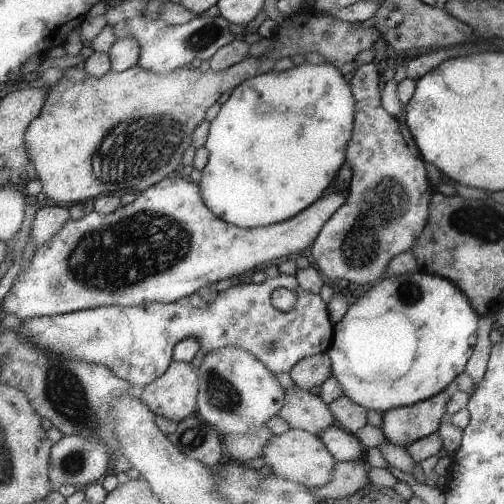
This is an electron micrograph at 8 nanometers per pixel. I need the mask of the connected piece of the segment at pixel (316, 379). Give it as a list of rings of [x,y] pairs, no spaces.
[[[326,351],[302,358],[290,370],[295,386],[304,391],[321,386],[331,375],[331,359]]]

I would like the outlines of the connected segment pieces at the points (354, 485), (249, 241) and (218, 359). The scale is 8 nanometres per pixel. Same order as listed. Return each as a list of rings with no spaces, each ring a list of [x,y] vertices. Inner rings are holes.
[[[359,461],[337,462],[331,482],[318,489],[310,488],[313,494],[323,500],[342,499],[371,485],[368,468]]]
[[[182,175],[169,176],[152,186],[152,190],[144,190],[134,204],[122,206],[114,214],[106,216],[95,210],[79,221],[70,220],[49,244],[36,249],[36,254],[24,274],[15,281],[17,285],[13,294],[8,294],[8,298],[4,300],[4,308],[6,313],[16,313],[24,320],[96,309],[102,306],[102,288],[104,306],[116,304],[122,307],[138,307],[152,302],[181,302],[200,288],[209,287],[216,280],[240,275],[246,270],[256,268],[256,264],[270,264],[270,260],[302,252],[308,244],[315,243],[320,230],[331,219],[332,214],[344,205],[348,196],[349,187],[346,190],[336,189],[334,194],[326,194],[308,206],[303,213],[296,214],[296,217],[288,221],[268,227],[242,229],[218,218],[203,202],[199,187],[190,179]]]
[[[225,347],[208,353],[197,368],[202,384],[197,417],[211,425],[221,436],[252,433],[279,415],[286,402],[286,390],[276,376],[246,350]]]

